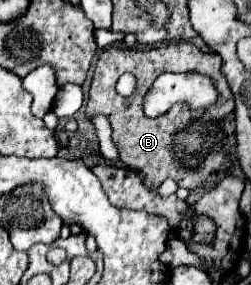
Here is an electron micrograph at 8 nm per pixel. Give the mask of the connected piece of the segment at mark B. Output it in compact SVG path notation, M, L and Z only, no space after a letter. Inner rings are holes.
M179 41L179 43L169 43L169 45L161 45L155 49L123 49L123 47L107 47L93 71L93 81L91 81L91 89L89 89L89 103L87 103L87 117L93 115L107 115L112 128L112 141L119 151L119 161L123 161L129 169L141 173L145 177L145 181L151 187L159 187L167 177L175 179L179 187L185 189L197 189L203 185L203 181L219 171L219 169L227 169L229 161L227 155L223 153L223 145L217 145L217 149L213 153L209 153L209 157L203 161L201 169L197 171L185 171L175 159L173 159L173 147L171 147L171 139L179 129L185 129L189 125L189 121L193 119L193 111L181 111L185 117L183 119L175 119L171 113L157 117L157 119L149 119L143 113L143 95L147 93L147 89L151 87L153 79L159 77L163 71L197 71L203 73L207 77L213 79L219 99L217 105L211 107L211 121L219 121L223 117L227 117L229 113L233 113L235 103L233 103L233 93L227 85L225 75L221 73L221 57L215 53L203 53L199 51L195 45L187 43L187 41ZM123 73L133 73L137 79L137 87L135 93L131 97L121 97L115 91L115 83Z

